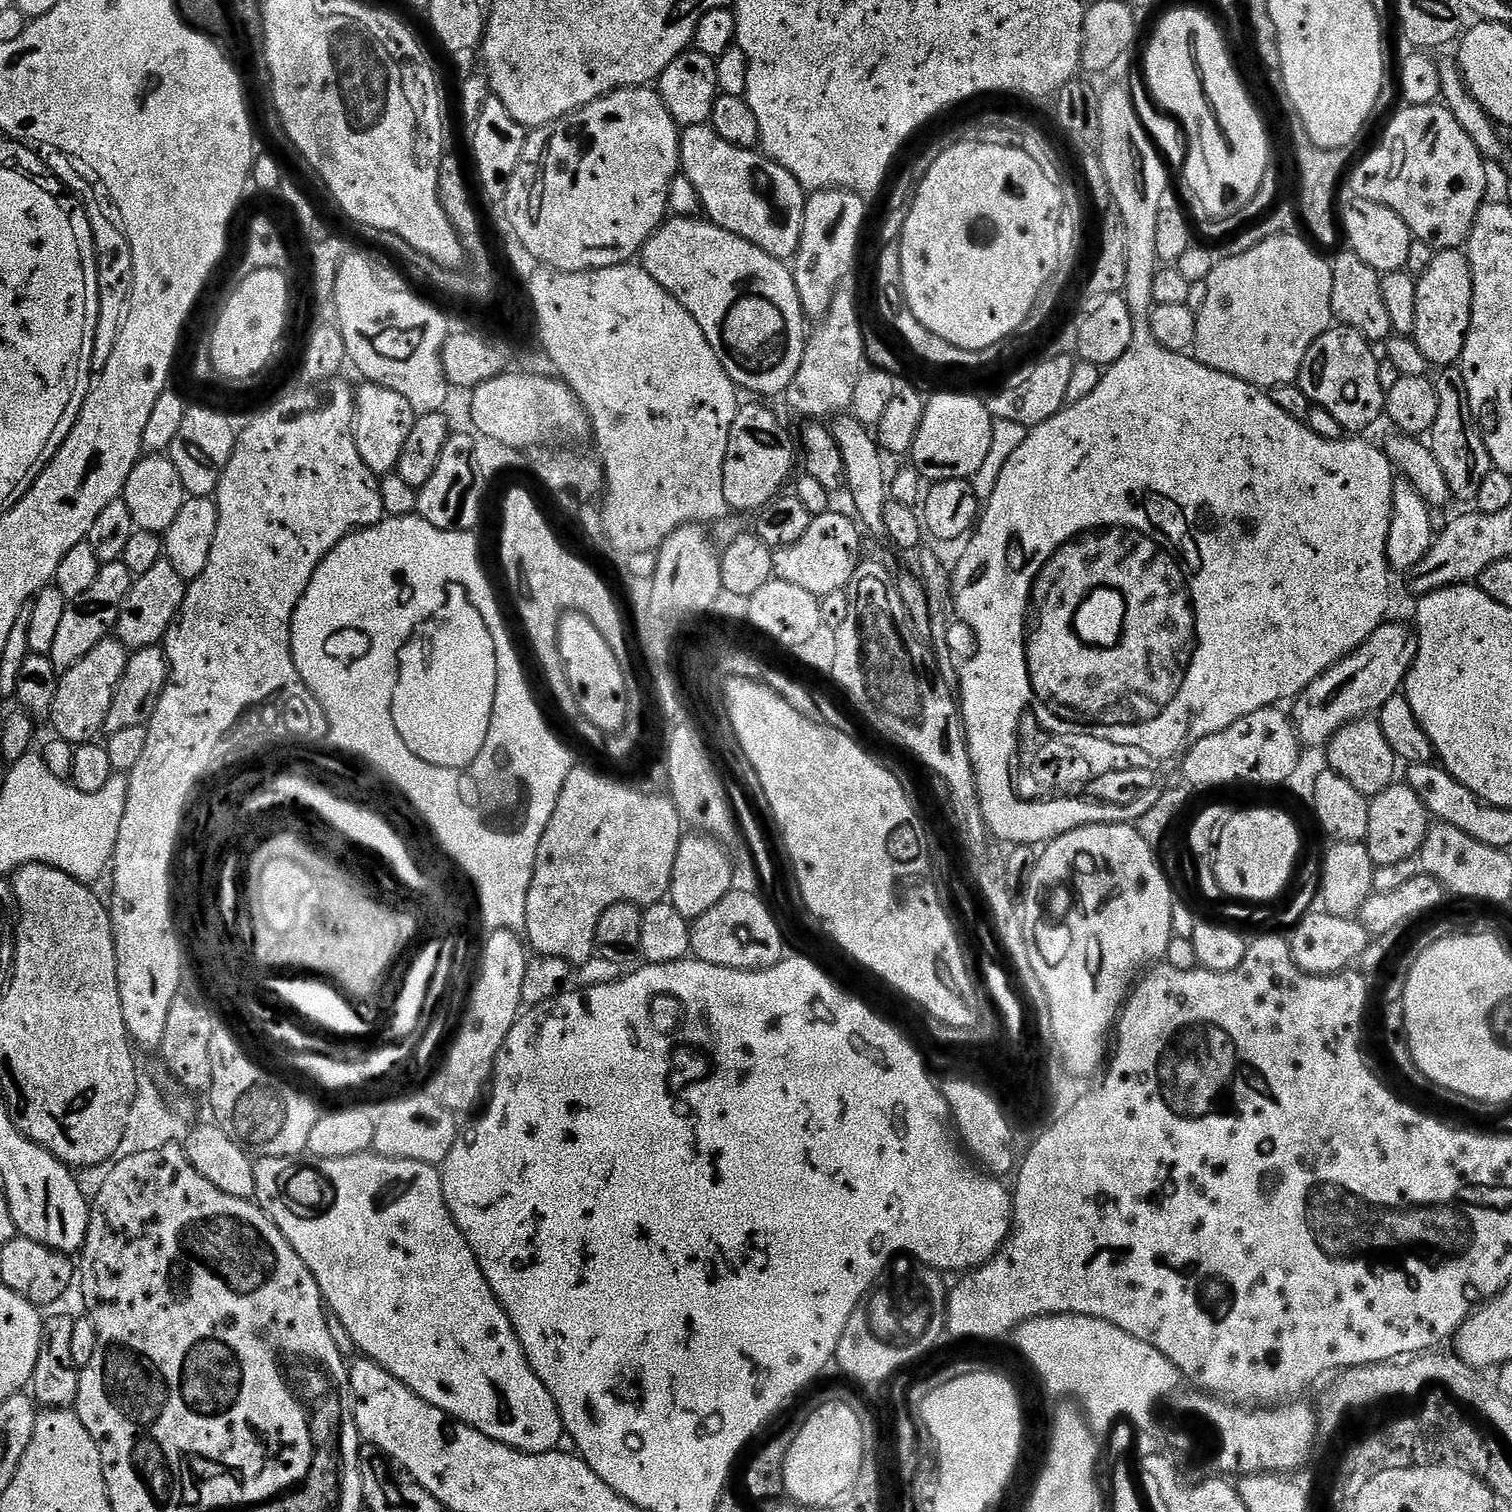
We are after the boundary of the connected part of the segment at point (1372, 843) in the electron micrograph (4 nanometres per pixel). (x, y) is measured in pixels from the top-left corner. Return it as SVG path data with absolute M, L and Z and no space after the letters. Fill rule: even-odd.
M1392 782L1387 788L1384 788L1376 796L1371 797L1368 802L1368 814L1370 824L1368 826L1368 853L1372 859L1373 865L1390 866L1394 862L1411 860L1419 853L1422 842L1426 838L1430 827L1430 817L1428 811L1424 809L1422 798L1414 794L1414 790L1406 782Z

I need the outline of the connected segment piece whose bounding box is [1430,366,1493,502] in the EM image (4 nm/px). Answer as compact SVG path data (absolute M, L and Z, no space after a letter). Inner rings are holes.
M1444 366L1439 369L1440 377L1435 377L1438 394L1438 416L1430 433L1430 447L1442 474L1446 474L1446 486L1450 486L1453 497L1458 501L1475 501L1482 478L1493 471L1492 459L1488 457L1485 441L1476 433L1476 425L1470 414L1470 402L1466 394L1466 378L1458 366Z

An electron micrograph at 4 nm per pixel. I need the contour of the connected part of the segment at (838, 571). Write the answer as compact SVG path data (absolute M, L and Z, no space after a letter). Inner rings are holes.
M829 510L821 516L813 516L810 530L794 542L794 546L777 548L772 554L772 571L775 579L802 586L810 590L817 598L834 594L834 590L845 590L852 580L856 565L861 563L860 534L861 529L851 515L843 516L837 510Z

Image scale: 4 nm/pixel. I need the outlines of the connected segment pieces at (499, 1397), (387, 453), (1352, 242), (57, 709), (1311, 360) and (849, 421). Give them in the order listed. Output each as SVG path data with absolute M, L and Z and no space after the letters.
M311 1154L283 1156L282 1158L261 1156L255 1161L255 1166L255 1203L259 1204L260 1209L272 1219L274 1226L278 1226L278 1230L282 1230L286 1242L290 1242L290 1246L294 1246L298 1258L302 1258L302 1262L306 1262L310 1274L314 1274L314 1278L318 1282L327 1311L331 1315L337 1316L346 1326L347 1333L353 1338L357 1353L363 1359L373 1360L378 1366L382 1366L382 1370L394 1374L394 1378L398 1378L398 1382L402 1382L410 1390L414 1390L414 1394L418 1394L418 1398L438 1406L438 1410L442 1410L448 1416L453 1416L455 1420L461 1420L466 1426L486 1434L486 1438L490 1438L494 1442L530 1454L556 1451L558 1438L562 1437L564 1433L564 1423L558 1406L554 1402L550 1390L546 1390L546 1386L542 1386L542 1378L538 1378L538 1374L534 1374L534 1370L522 1350L520 1339L517 1338L516 1331L512 1328L510 1318L504 1313L504 1308L498 1302L494 1290L490 1290L490 1286L478 1266L478 1258L474 1258L474 1250L470 1250L470 1242L466 1242L462 1230L458 1230L458 1226L446 1206L446 1198L442 1194L439 1167L413 1160L395 1160L375 1154L347 1156L346 1158L318 1158Z
M364 382L361 385L354 392L358 454L362 454L362 462L366 462L371 472L388 474L395 469L402 454L402 446L406 446L406 440L410 438L418 414L410 406L410 402L402 398L402 394L394 394L394 390L383 388L381 384Z
M1357 196L1348 198L1348 201L1341 203L1338 208L1338 220L1342 225L1342 236L1348 239L1347 247L1366 266L1370 266L1375 272L1387 274L1401 271L1405 267L1404 263L1409 263L1411 252L1410 246L1414 239L1412 232L1402 222L1402 218L1394 210L1382 206L1378 202L1363 200Z
M109 638L98 642L86 658L82 658L74 666L63 669L56 682L54 706L50 723L59 739L77 744L90 744L97 739L96 735L104 732L106 714L110 714L110 702L114 702L114 690L118 690L118 682L128 665L130 652L119 640Z
M1327 328L1310 346L1300 367L1300 389L1315 407L1330 410L1344 427L1345 433L1364 434L1364 431L1386 412L1386 390L1378 382L1380 360L1372 353L1373 345L1353 328Z
M852 414L835 417L830 429L839 450L842 451L846 492L852 498L857 512L855 515L861 527L866 532L868 530L874 539L887 541L888 531L884 520L884 510L888 501L888 484L886 476L884 480L883 455L875 437L869 432L864 422L859 417L857 419L852 417Z

